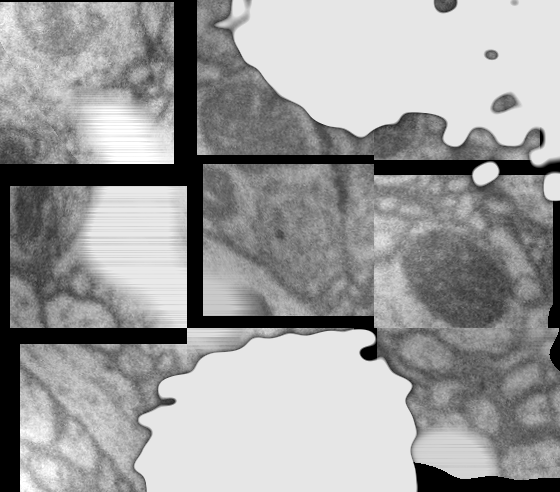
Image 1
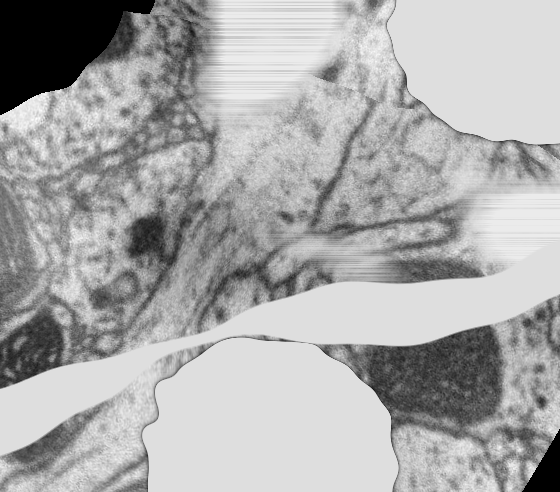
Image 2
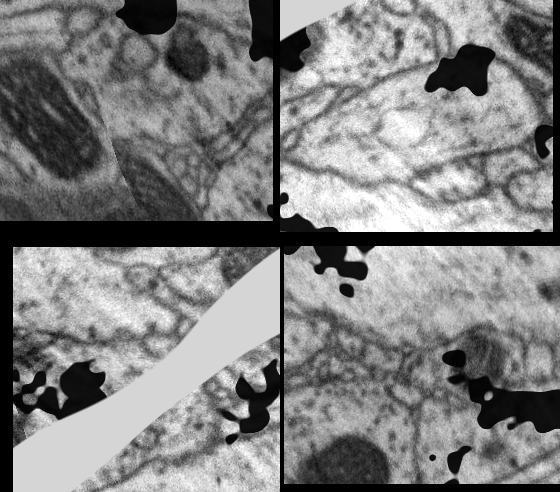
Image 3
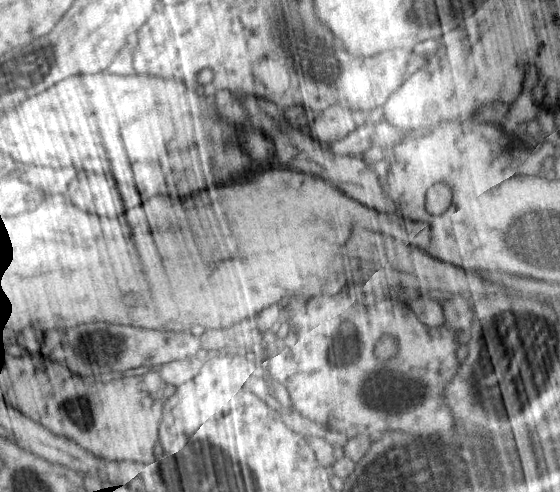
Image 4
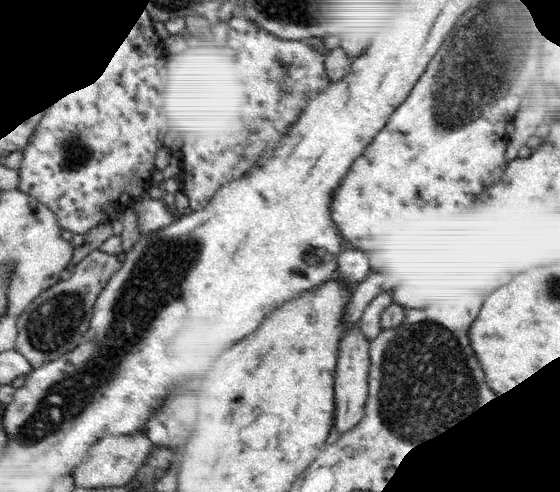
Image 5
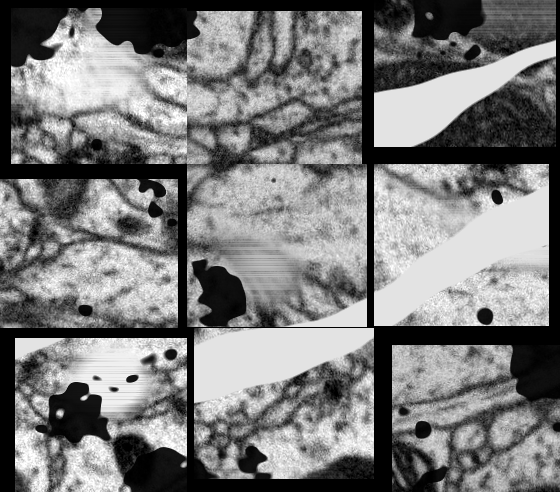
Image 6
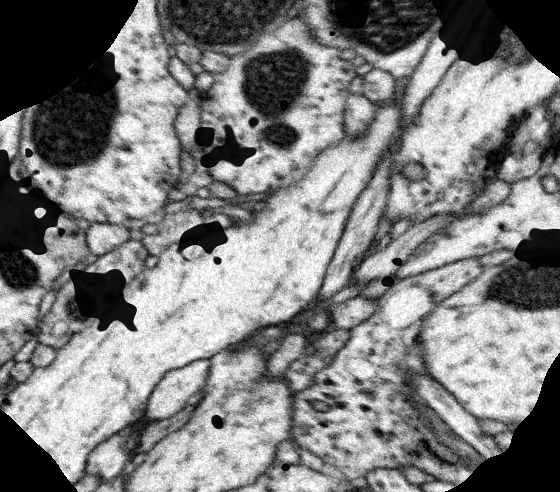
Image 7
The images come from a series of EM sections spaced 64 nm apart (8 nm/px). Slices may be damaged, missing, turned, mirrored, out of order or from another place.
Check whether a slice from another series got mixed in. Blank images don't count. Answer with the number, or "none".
1

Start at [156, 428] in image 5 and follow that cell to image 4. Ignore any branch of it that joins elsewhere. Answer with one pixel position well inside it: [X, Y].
[97, 194]

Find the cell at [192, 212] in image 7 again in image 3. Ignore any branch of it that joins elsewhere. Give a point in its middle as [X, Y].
[378, 360]

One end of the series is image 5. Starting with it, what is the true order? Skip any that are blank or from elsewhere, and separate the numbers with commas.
5, 2, 3, 4, 7, 6

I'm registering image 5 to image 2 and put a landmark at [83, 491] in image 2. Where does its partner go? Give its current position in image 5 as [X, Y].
[444, 20]

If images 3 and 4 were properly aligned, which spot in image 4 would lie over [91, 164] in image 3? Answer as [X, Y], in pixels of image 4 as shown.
[472, 412]

